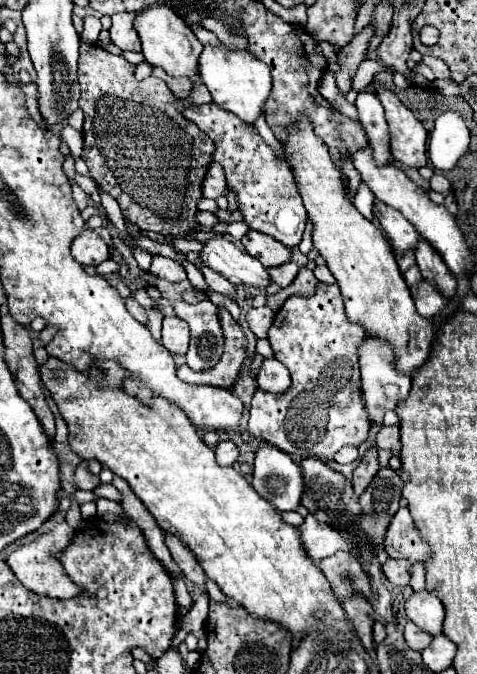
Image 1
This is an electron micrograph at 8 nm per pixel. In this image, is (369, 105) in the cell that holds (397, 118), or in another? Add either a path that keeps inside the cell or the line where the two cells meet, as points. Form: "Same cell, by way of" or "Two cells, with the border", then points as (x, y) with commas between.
Two cells, with the border (377, 93), (378, 98), (380, 99), (382, 106), (384, 107), (385, 117), (389, 126), (391, 136), (392, 160)

